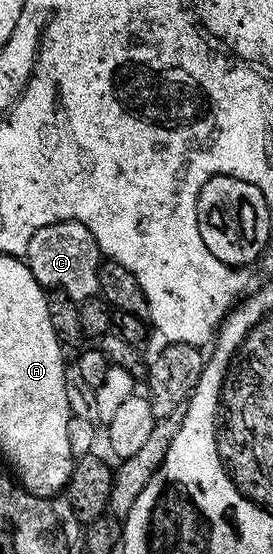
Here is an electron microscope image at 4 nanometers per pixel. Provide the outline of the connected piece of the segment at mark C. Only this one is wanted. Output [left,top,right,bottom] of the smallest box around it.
[26,220,102,302]

